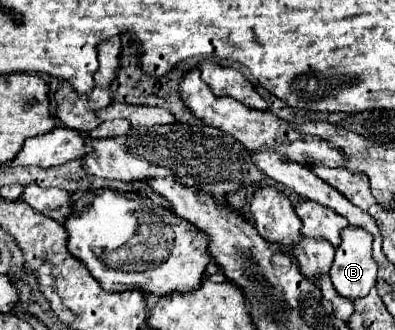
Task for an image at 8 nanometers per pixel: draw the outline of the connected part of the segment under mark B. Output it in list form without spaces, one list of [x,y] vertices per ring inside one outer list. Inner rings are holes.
[[[347,226],[341,232],[341,244],[331,266],[335,290],[349,300],[361,298],[377,282],[377,262],[371,256],[373,238],[359,226]]]

